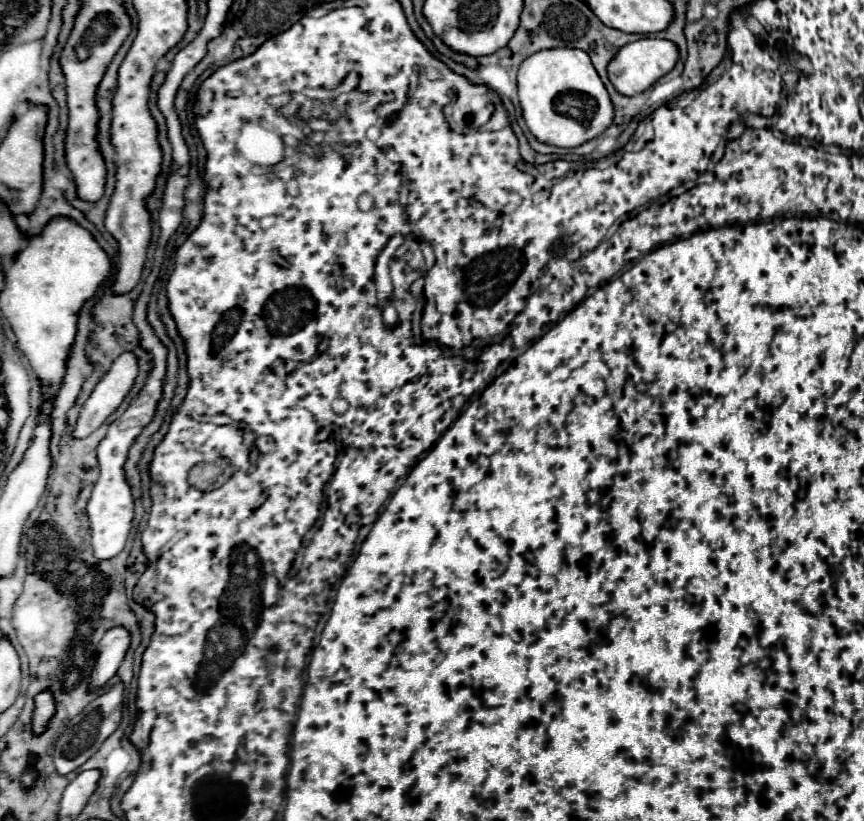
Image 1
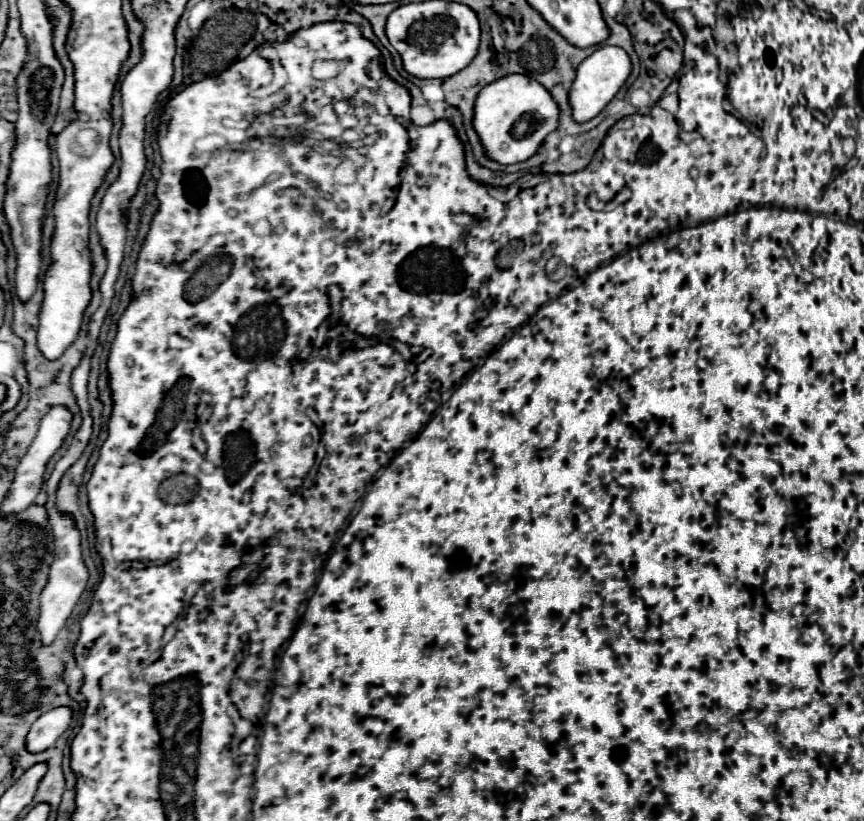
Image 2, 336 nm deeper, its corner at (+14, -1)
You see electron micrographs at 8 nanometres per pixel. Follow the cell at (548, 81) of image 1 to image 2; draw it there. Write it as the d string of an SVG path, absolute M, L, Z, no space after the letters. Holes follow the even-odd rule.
M507 75L489 83L477 95L473 109L473 129L485 149L485 155L501 165L513 165L527 161L537 153L543 139L557 129L559 111L557 103L545 87L525 75Z

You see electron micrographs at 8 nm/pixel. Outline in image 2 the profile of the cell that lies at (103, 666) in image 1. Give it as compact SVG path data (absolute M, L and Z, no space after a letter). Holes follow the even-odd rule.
M57 707L53 711L47 711L41 715L27 733L25 749L29 753L43 753L45 749L53 747L59 735L69 727L71 723L71 709L69 707Z

